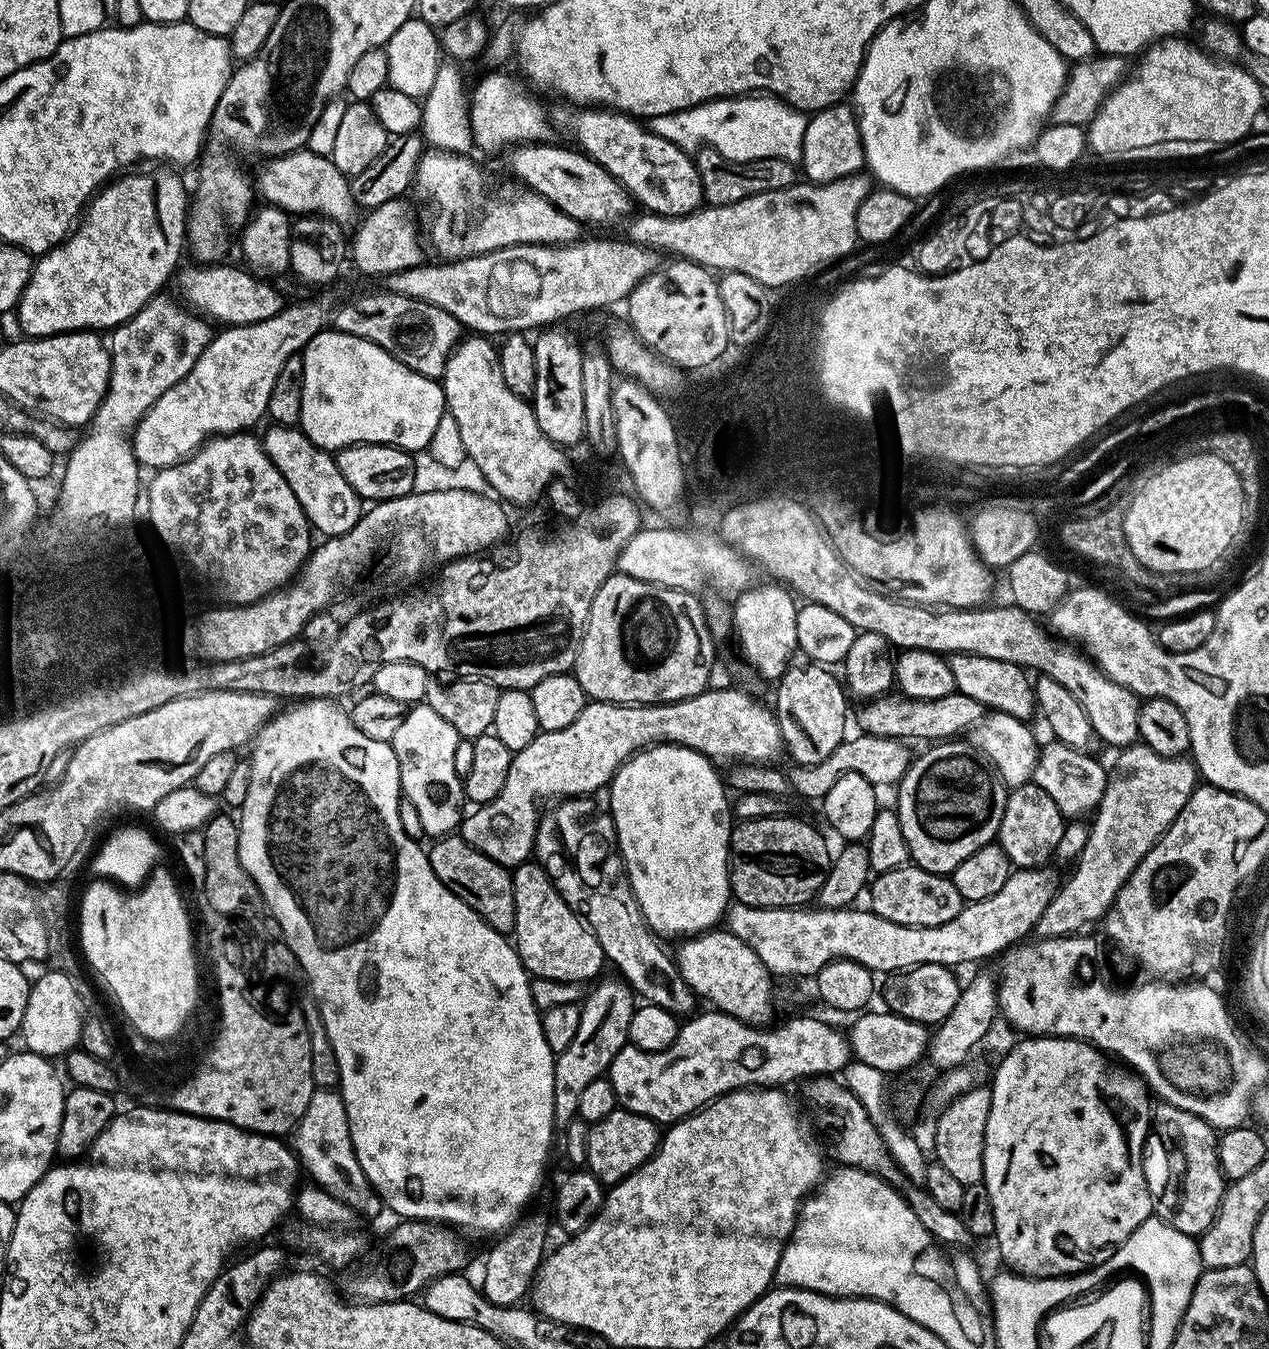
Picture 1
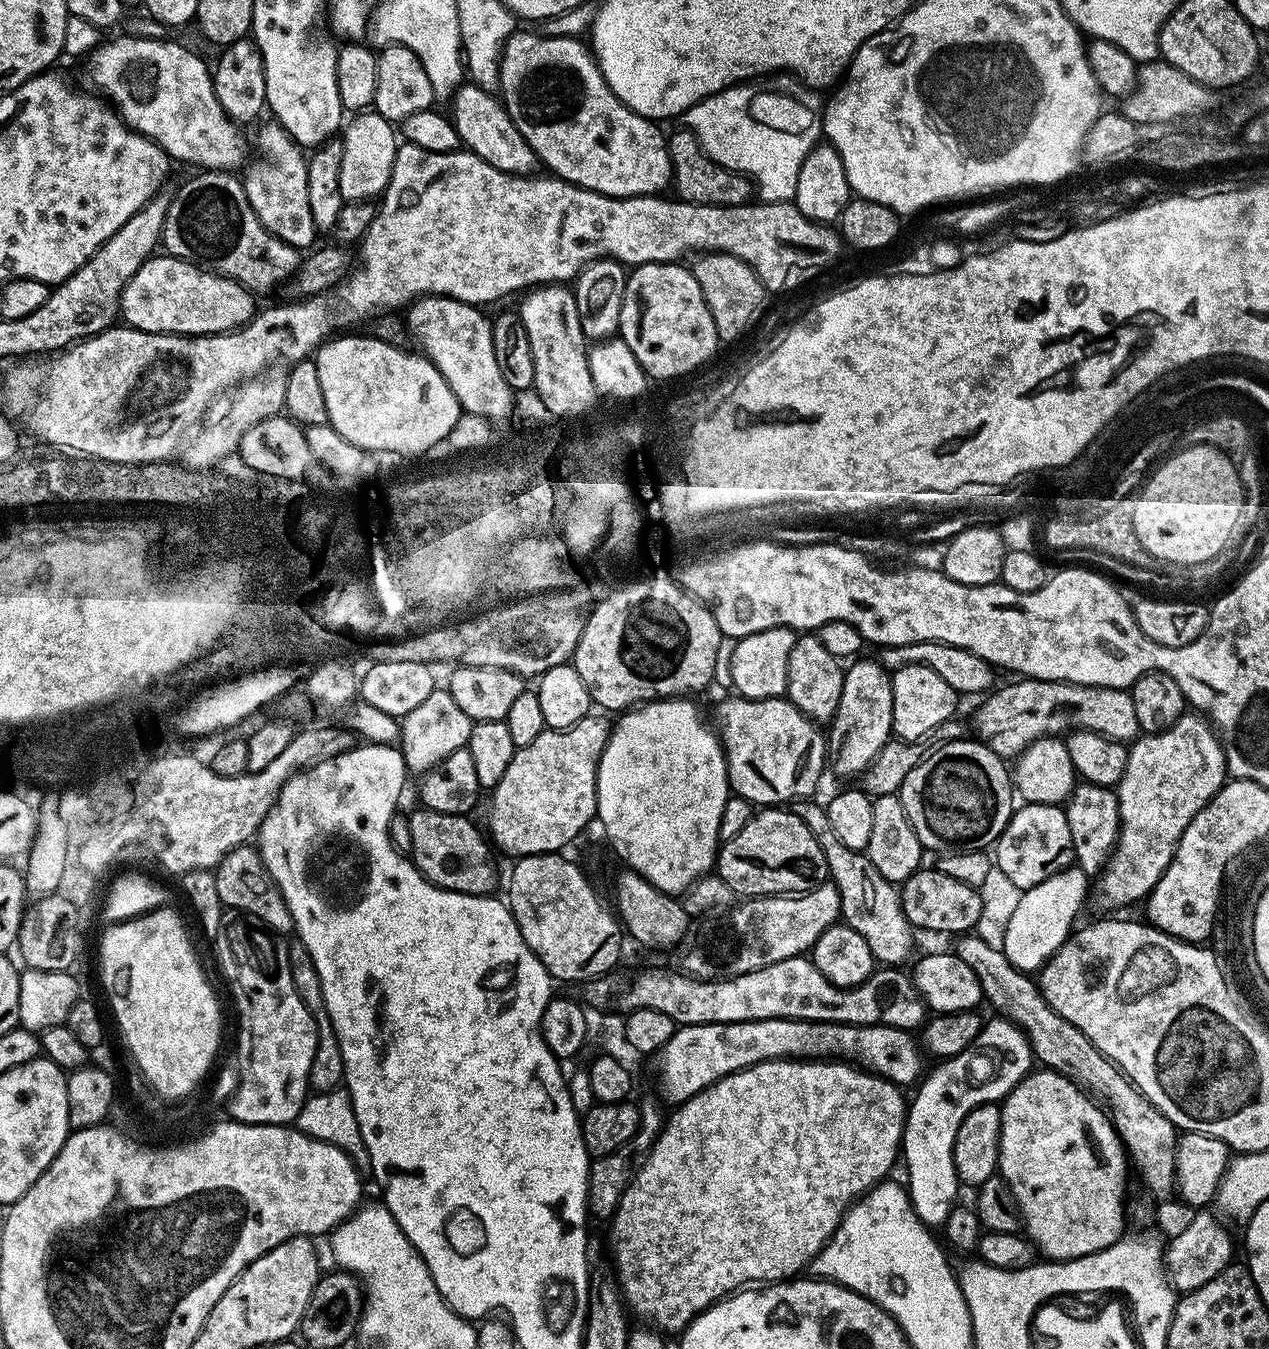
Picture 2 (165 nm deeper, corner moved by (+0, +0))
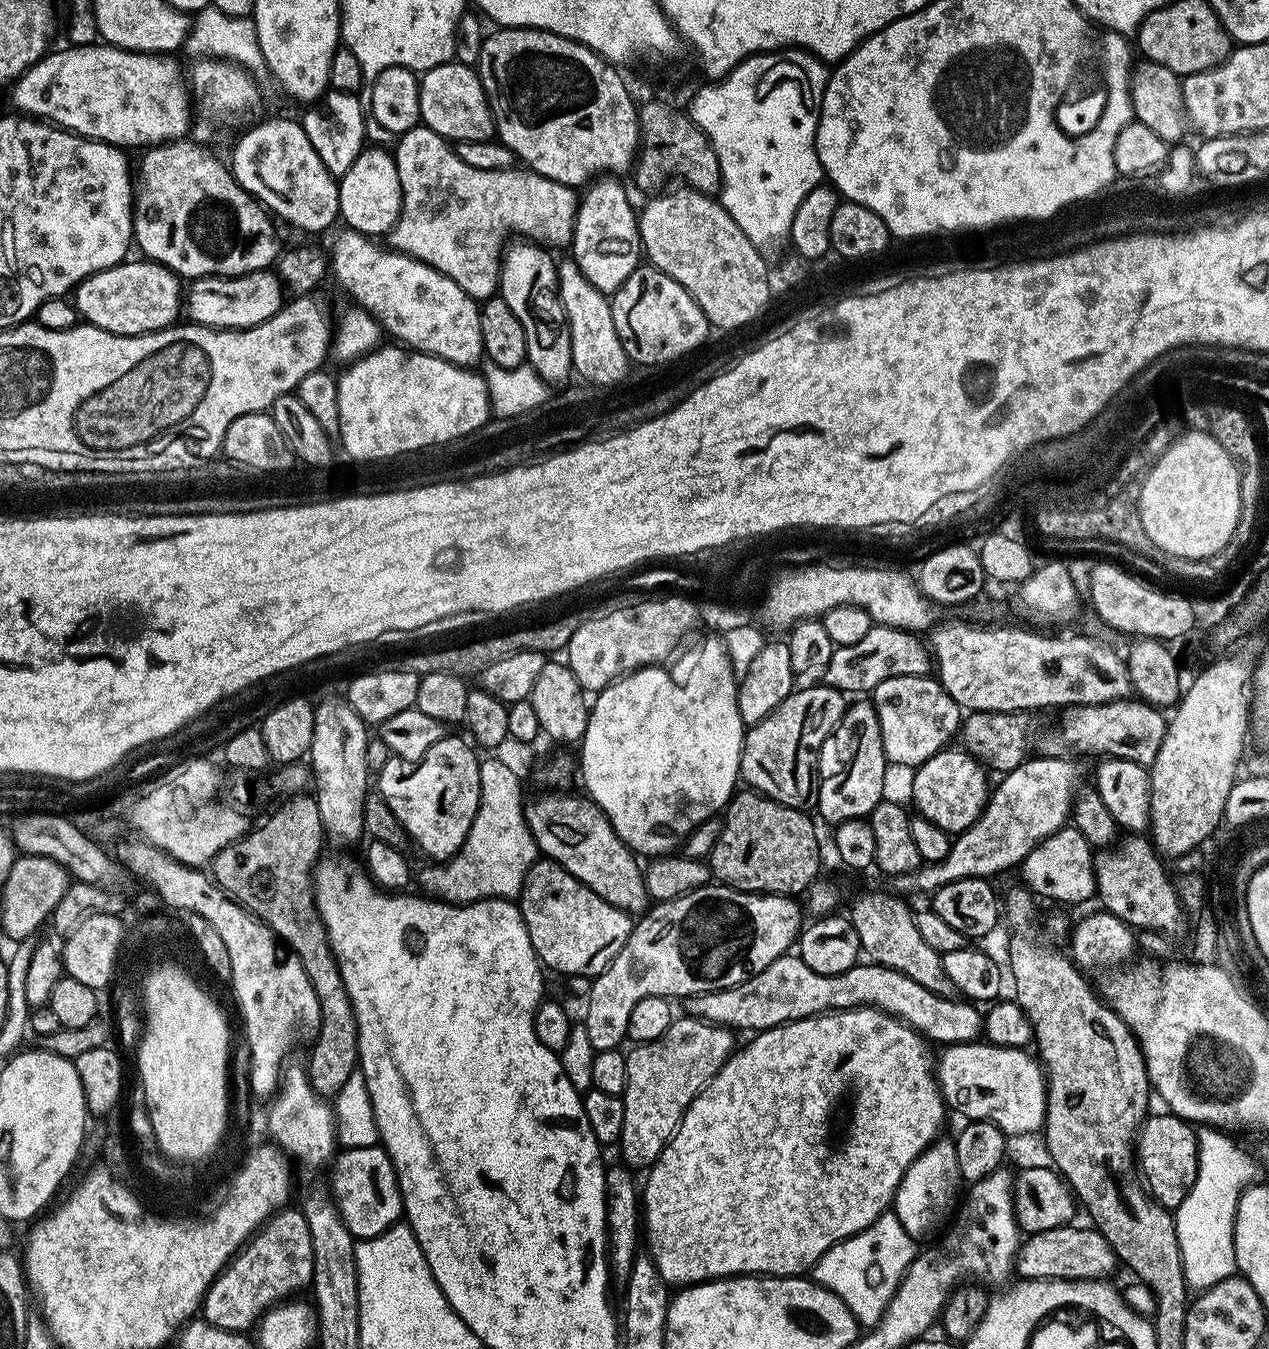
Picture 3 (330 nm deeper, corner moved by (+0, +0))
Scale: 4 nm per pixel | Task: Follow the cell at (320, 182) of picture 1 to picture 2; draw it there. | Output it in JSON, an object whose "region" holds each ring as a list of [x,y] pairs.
{"region":[[[120,36],[101,43],[88,53],[88,80],[101,97],[114,105],[119,117],[138,134],[150,138],[173,161],[197,164],[200,170],[236,170],[248,152],[248,144],[240,133],[241,125],[227,116],[212,89],[210,64],[184,44],[172,40],[139,40],[136,36]]]}

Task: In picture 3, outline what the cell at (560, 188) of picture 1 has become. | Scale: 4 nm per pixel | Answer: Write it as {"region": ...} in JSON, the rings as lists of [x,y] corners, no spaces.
{"region":[[[449,62],[442,66],[434,66],[429,72],[423,73],[419,77],[420,81],[420,118],[423,127],[434,130],[449,142],[482,142],[492,140],[496,121],[492,118],[492,107],[488,104],[488,96],[484,92],[484,87],[480,81],[475,67],[459,62]]]}

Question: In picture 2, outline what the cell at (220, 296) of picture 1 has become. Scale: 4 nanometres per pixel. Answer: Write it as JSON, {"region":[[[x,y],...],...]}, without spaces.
{"region":[[[153,254],[122,290],[119,313],[123,323],[148,333],[213,336],[239,330],[258,311],[257,297],[238,281],[200,268],[177,256]]]}

